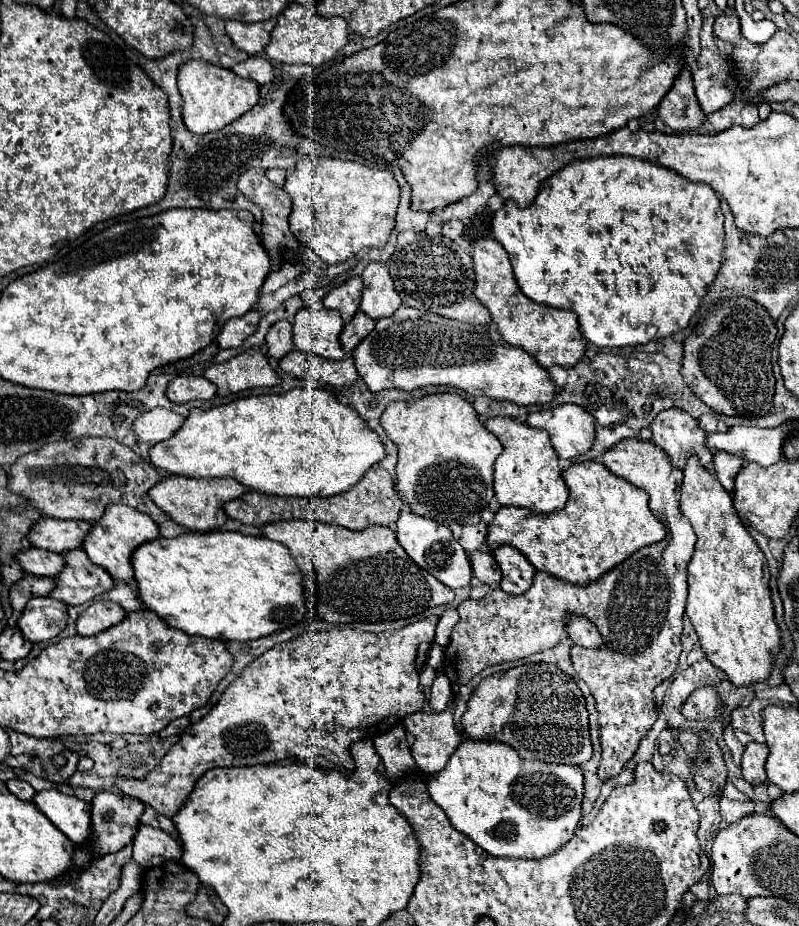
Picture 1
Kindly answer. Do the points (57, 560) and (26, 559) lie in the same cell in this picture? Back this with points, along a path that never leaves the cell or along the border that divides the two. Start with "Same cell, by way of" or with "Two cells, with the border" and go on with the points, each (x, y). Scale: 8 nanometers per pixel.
Same cell, by way of (44, 571)

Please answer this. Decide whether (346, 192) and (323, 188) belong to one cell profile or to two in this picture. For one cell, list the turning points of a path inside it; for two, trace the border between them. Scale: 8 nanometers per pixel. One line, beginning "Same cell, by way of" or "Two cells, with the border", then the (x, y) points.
Same cell, by way of (335, 190)

